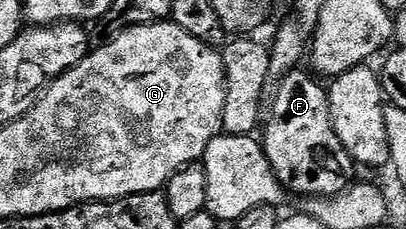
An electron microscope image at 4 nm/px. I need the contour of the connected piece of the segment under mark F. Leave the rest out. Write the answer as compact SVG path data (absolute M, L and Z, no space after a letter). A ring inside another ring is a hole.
M303 72L290 73L278 82L279 90L275 93L275 102L272 105L270 102L261 144L284 190L291 192L292 189L303 199L335 197L351 188L357 166L341 139L337 139L337 131L333 131L328 90L324 86L322 89L310 72Z

